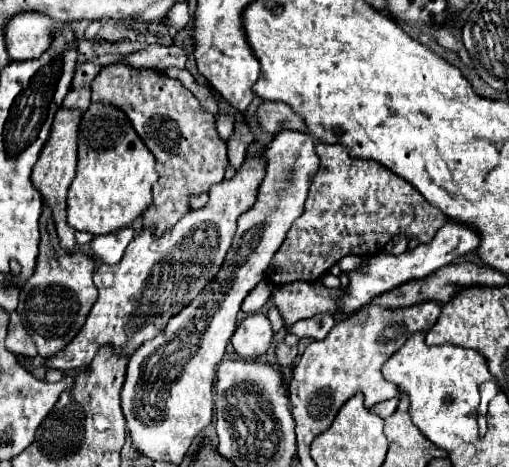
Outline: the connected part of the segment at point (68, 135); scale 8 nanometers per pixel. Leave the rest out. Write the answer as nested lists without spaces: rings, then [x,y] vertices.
[[[61,107],[55,115],[53,121],[53,131],[49,137],[49,143],[43,147],[35,167],[33,167],[33,185],[41,191],[43,199],[49,203],[51,211],[53,211],[53,219],[57,225],[57,235],[61,241],[63,249],[75,249],[75,229],[71,229],[67,225],[67,217],[65,217],[65,197],[67,197],[67,189],[75,177],[75,167],[77,167],[77,137],[79,137],[79,123],[81,123],[83,113],[79,109],[67,109]]]

